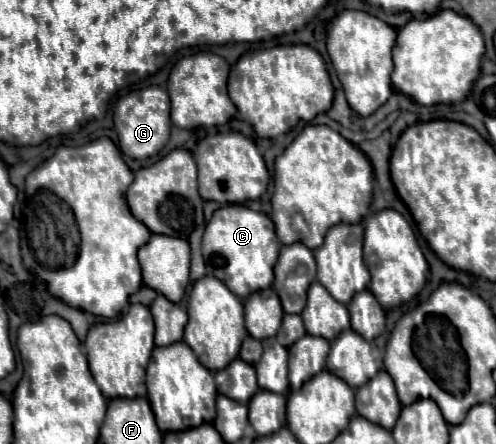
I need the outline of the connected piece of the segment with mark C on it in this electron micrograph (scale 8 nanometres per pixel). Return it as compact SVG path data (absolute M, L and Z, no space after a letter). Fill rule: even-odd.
M224 205L214 211L202 237L202 255L206 271L218 277L234 295L248 297L258 289L266 289L274 281L274 261L278 259L280 241L268 215L252 211L244 205Z

